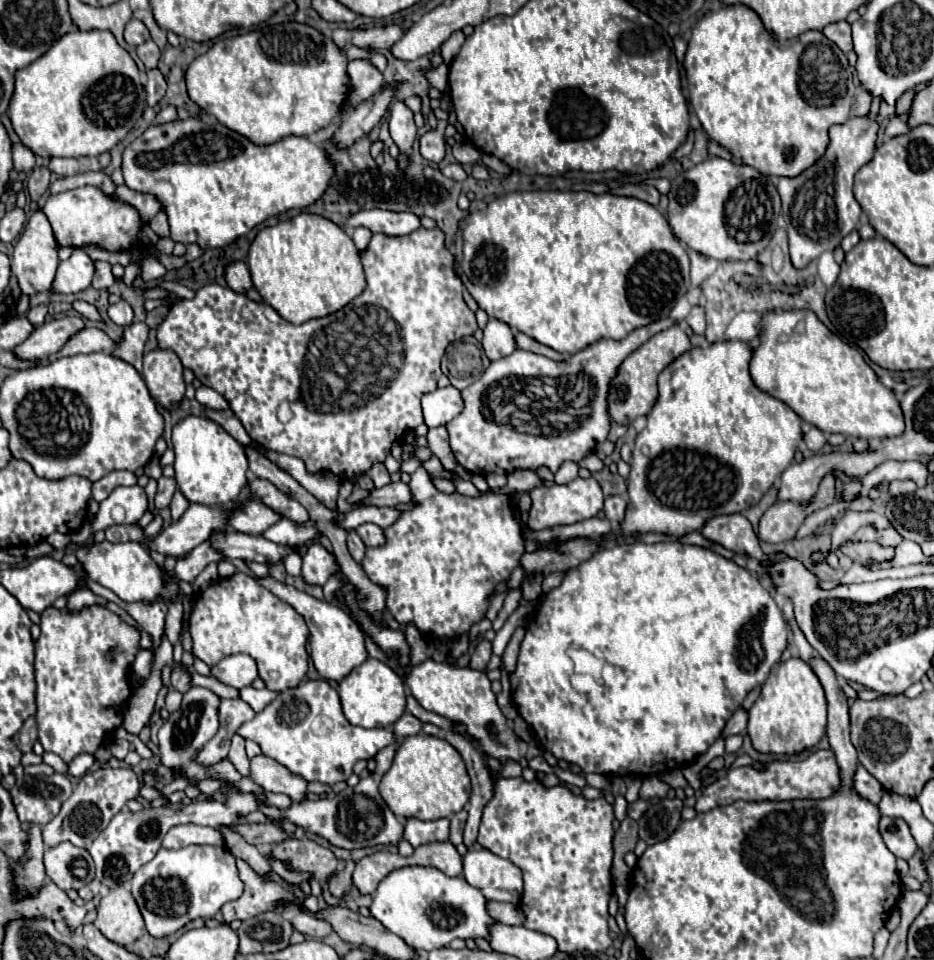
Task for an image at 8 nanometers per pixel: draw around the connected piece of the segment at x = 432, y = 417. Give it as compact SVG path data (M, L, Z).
M448 385L444 389L426 393L422 397L422 409L424 409L424 423L428 427L440 427L452 421L456 415L460 415L460 411L464 409L464 401L460 397L460 391Z

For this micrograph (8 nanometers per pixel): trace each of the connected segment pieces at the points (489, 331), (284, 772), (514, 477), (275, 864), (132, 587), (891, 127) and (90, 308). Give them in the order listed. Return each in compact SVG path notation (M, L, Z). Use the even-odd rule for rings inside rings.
M490 319L488 325L484 327L482 347L484 347L484 353L488 355L490 361L510 355L516 349L516 339L514 339L512 329L498 319Z
M266 755L250 759L250 779L264 791L290 795L292 801L302 801L306 797L306 781Z
M518 469L518 471L508 473L506 487L502 489L489 489L488 491L495 494L510 494L513 491L528 491L528 489L532 489L532 485L542 485L540 477L534 471L530 471L530 469Z
M266 855L266 859L270 861L270 865L272 865L272 869L274 869L274 873L278 873L284 881L288 881L288 883L308 883L310 879L314 879L314 875L312 873L298 873L298 871L288 871L280 861L272 861L268 855Z
M126 541L126 543L92 543L90 547L80 547L76 551L76 557L88 575L88 579L108 587L124 601L152 601L156 595L170 599L178 593L178 585L174 585L164 571L150 559L150 555L144 551L144 547L138 541ZM162 577L168 581L168 585L162 585Z
M909 111L904 112L898 117L891 120L885 129L885 134L890 137L895 137L898 135L903 135L909 131L907 126Z
M74 301L74 303L72 303L72 307L74 307L82 317L86 317L86 319L92 319L92 321L98 321L98 319L100 319L98 309L96 309L94 305L86 303L86 301Z

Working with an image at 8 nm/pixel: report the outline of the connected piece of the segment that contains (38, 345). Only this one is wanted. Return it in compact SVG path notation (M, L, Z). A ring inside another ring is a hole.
M66 315L62 319L54 319L50 323L36 327L34 333L24 343L12 349L12 353L18 359L28 359L28 361L44 359L48 355L54 355L80 329L84 329L84 321L80 317Z

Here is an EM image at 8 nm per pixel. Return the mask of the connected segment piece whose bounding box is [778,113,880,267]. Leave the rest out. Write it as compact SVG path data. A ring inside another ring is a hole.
M872 113L832 125L828 149L816 163L796 177L780 177L778 193L782 197L782 217L788 223L790 259L796 267L806 267L826 249L832 251L840 245L842 237L856 227L862 207L854 199L852 181L854 173L872 159L878 129L880 125Z

